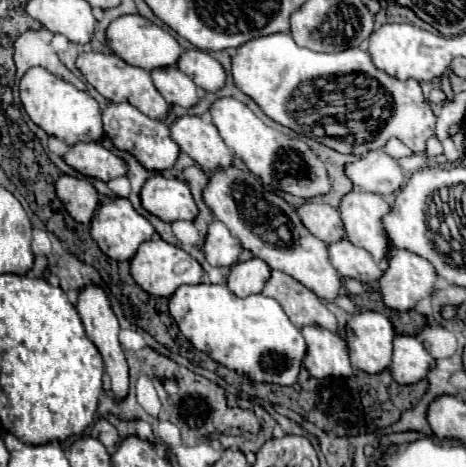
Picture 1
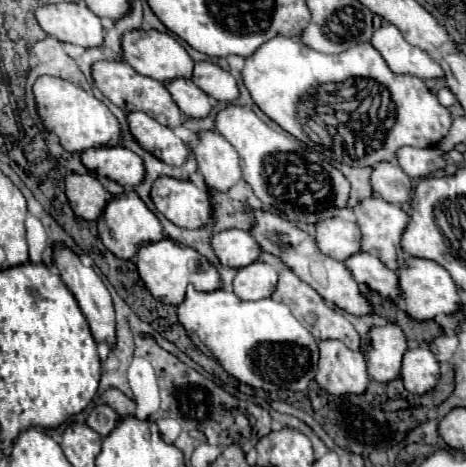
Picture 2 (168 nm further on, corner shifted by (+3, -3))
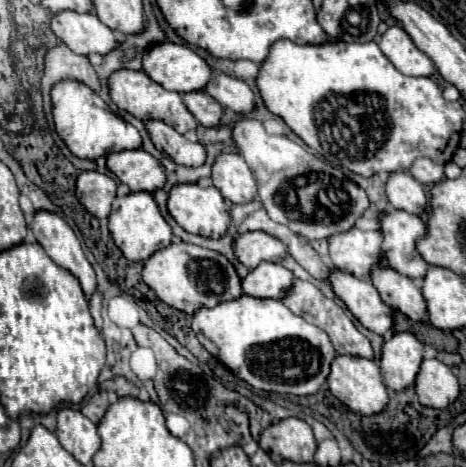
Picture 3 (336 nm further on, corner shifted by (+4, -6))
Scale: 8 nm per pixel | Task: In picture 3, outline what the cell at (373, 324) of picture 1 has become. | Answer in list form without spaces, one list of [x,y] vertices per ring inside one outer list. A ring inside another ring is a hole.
[[[396,332],[382,344],[380,374],[388,390],[404,390],[414,384],[418,366],[422,362],[424,344],[410,332]]]

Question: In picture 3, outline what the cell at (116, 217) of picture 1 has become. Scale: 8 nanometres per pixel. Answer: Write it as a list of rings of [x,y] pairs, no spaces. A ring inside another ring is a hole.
[[[132,192],[124,198],[116,198],[112,204],[112,212],[108,216],[108,230],[114,244],[122,250],[124,258],[132,262],[142,262],[152,256],[156,250],[170,244],[172,230],[158,212],[158,206],[150,192]]]

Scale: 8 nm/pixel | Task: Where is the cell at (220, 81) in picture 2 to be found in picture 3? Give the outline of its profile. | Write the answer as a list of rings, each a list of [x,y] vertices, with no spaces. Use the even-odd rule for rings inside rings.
[[[214,72],[204,90],[220,106],[230,108],[232,112],[246,114],[254,108],[254,94],[252,94],[250,86],[240,78],[234,78],[234,76],[222,74],[222,72]]]

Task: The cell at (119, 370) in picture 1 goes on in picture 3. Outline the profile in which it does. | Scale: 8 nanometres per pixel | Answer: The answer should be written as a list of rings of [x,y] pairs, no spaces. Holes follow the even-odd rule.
[[[36,212],[30,230],[46,254],[74,278],[78,278],[86,298],[90,300],[98,292],[94,268],[86,260],[74,230],[52,212]]]

